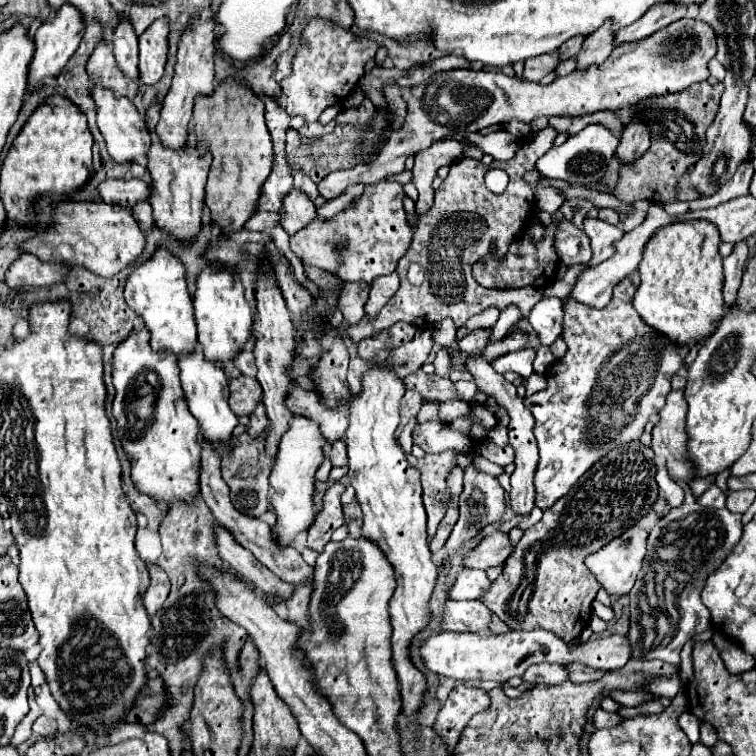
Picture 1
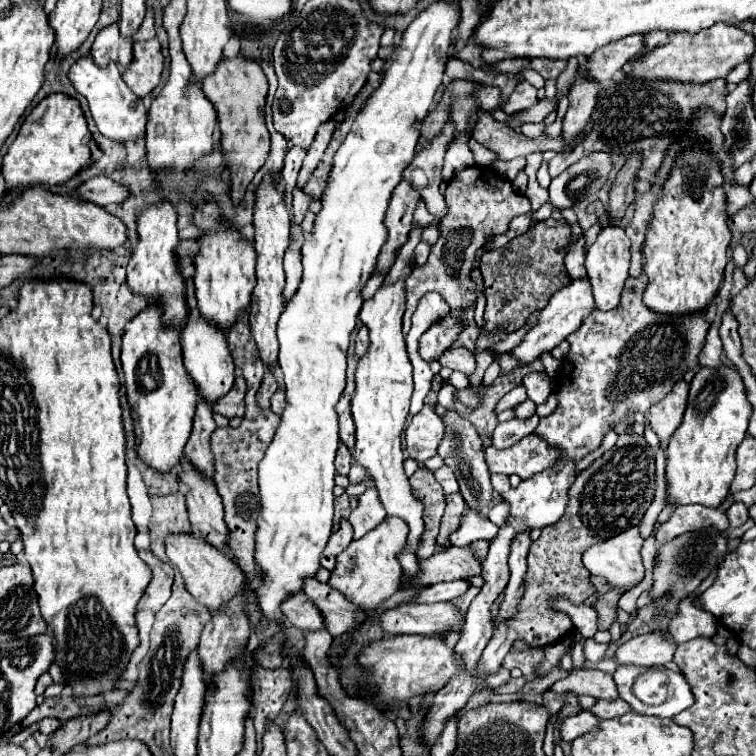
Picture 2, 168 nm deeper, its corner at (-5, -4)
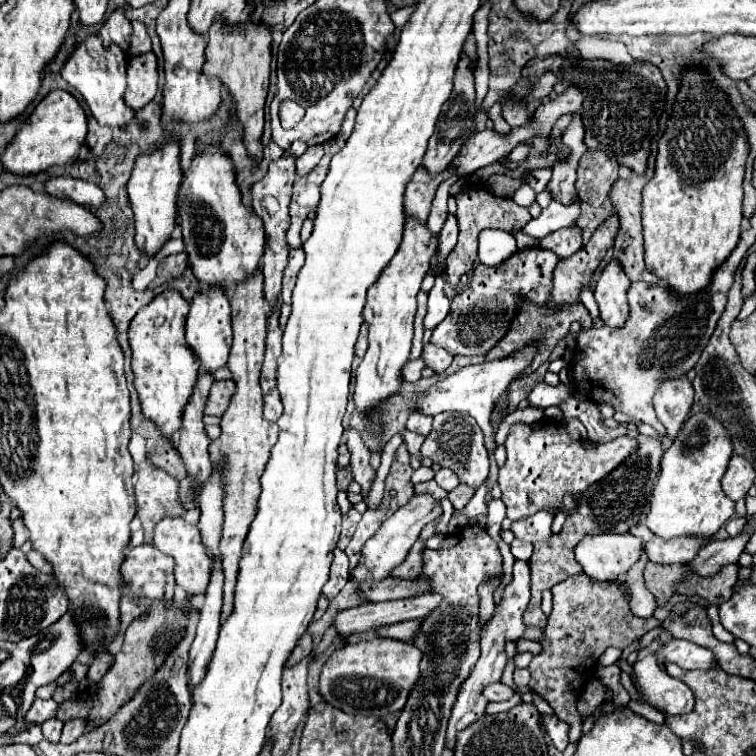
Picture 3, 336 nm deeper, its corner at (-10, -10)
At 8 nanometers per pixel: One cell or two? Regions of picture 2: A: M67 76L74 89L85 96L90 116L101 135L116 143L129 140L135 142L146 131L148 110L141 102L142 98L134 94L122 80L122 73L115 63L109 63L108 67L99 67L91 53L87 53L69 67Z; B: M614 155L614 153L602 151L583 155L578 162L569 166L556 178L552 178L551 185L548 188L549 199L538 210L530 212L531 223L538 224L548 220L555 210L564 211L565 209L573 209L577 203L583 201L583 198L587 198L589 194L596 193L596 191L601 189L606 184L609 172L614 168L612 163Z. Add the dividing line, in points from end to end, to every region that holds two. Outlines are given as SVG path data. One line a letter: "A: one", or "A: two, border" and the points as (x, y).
A: one
B: one

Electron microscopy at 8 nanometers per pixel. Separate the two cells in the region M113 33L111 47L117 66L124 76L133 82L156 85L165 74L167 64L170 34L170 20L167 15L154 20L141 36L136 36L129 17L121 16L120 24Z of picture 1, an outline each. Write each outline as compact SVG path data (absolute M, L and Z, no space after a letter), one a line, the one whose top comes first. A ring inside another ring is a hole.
M167 15L154 20L139 36L139 83L156 85L165 74L169 49L170 20Z
M121 16L120 24L113 33L111 47L118 68L129 80L139 82L139 36L136 36L129 17Z

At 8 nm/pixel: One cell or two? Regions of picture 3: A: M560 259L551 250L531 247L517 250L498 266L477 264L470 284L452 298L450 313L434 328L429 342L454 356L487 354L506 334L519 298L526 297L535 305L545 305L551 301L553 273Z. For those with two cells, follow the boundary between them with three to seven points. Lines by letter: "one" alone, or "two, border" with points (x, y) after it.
A: one

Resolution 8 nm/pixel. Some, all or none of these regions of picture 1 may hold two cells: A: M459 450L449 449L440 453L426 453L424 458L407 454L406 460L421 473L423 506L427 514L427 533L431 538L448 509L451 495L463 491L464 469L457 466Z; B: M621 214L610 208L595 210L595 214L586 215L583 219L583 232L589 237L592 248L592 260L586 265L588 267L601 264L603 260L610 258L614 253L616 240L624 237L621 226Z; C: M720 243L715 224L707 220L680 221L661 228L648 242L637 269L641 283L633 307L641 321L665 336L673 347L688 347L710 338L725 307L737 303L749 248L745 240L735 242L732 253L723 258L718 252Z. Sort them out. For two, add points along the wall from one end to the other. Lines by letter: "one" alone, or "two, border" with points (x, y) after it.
A: two, border (457, 467), (446, 478), (447, 488), (451, 494)
B: two, border (595, 213), (602, 220), (620, 226)
C: two, border (723, 258), (722, 273), (724, 281), (722, 284), (722, 294), (725, 306)

